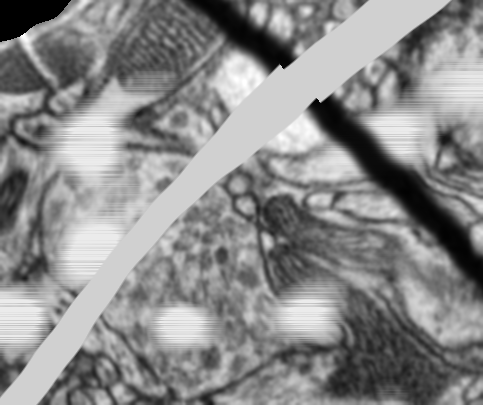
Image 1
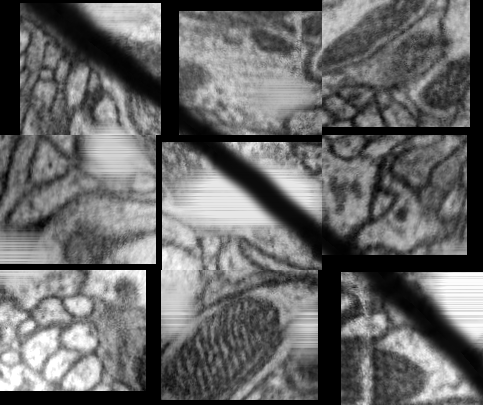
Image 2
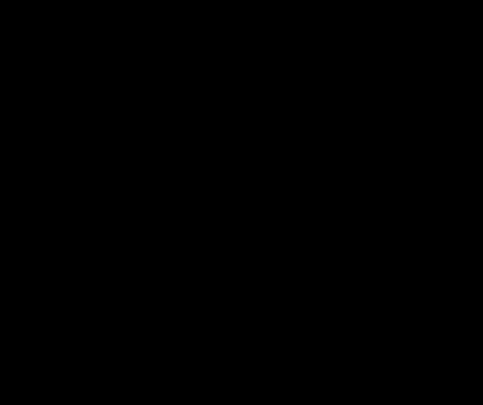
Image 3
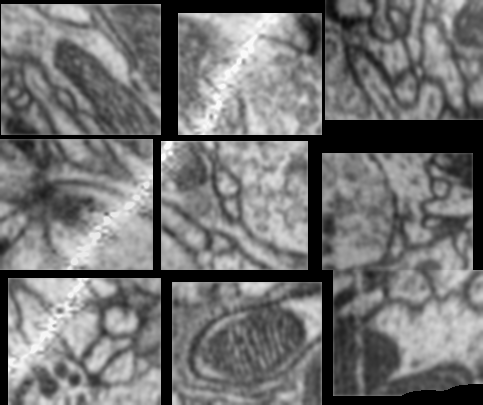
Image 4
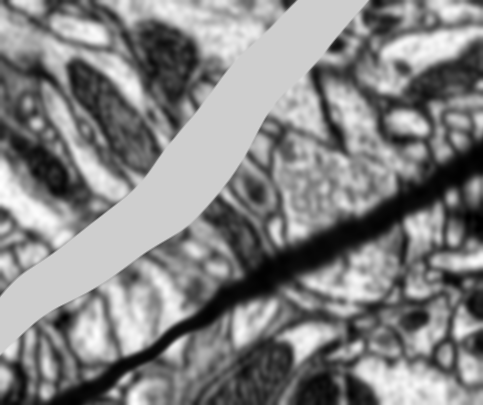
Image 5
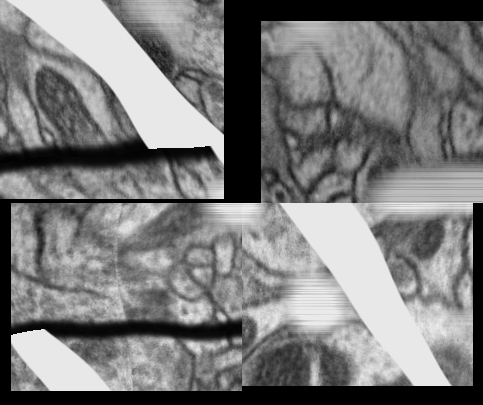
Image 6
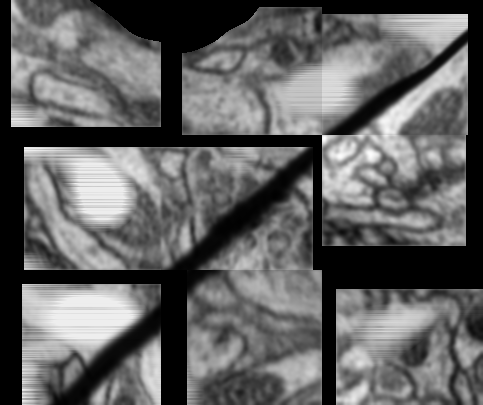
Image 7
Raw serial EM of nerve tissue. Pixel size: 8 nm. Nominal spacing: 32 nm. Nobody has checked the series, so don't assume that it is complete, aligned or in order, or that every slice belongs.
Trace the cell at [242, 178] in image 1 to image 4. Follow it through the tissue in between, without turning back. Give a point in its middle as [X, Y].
[230, 208]

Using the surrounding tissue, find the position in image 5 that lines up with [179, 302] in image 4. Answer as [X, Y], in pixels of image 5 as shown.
[167, 368]

